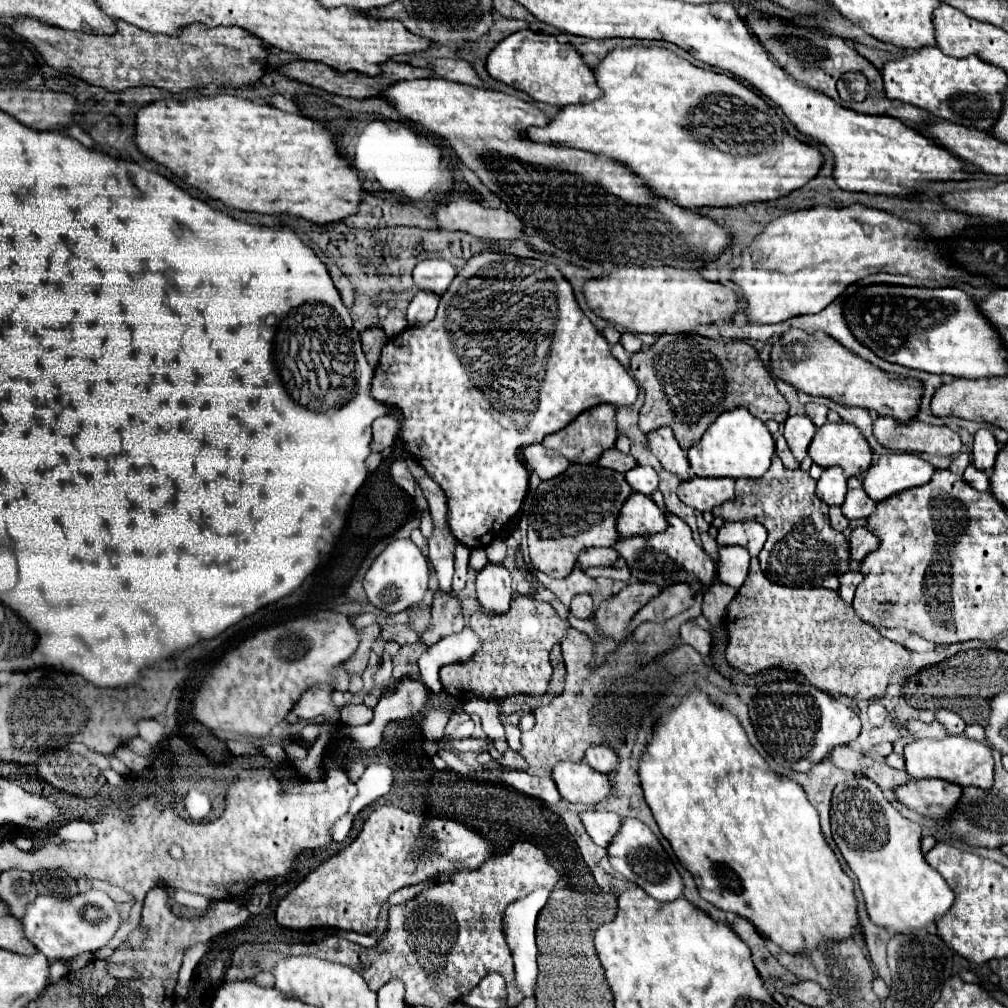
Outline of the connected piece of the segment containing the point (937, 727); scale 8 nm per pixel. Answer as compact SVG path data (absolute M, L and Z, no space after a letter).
M910 720L909 722L905 722L903 726L919 738L941 739L947 736L944 727L937 721L924 723L920 720Z

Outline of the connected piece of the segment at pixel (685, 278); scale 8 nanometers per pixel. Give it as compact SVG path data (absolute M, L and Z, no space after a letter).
M635 264L619 265L609 276L587 280L583 296L587 306L599 318L635 334L691 332L701 324L711 324L737 312L737 294L731 286L709 282L697 272L673 266L639 268Z

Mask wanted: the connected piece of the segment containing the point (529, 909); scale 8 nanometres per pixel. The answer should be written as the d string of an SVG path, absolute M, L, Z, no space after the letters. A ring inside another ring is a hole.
M537 888L535 892L531 892L529 896L511 902L511 908L505 910L505 918L503 918L503 928L505 928L505 938L507 944L513 952L513 962L515 962L515 976L517 976L517 988L525 998L535 996L535 986L537 986L537 946L535 946L535 920L539 910L547 904L551 896L549 888Z

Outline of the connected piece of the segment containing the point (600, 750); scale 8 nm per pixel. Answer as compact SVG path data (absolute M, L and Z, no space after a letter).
M597 744L597 746L587 748L585 760L589 762L589 766L591 766L593 770L605 774L605 772L611 772L611 770L615 768L615 764L617 764L617 754L615 754L611 748L607 748L607 746L603 746L603 744Z

